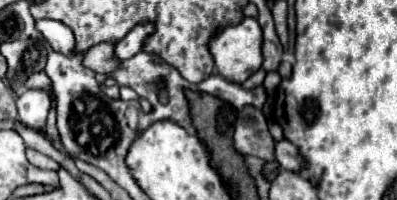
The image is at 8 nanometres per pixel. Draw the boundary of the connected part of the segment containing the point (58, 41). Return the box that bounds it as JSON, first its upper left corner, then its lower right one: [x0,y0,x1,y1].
[36,20,74,58]

